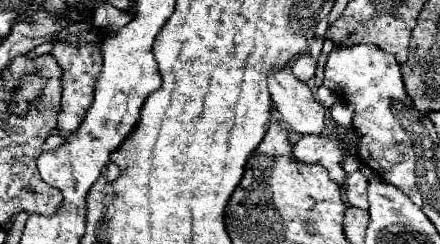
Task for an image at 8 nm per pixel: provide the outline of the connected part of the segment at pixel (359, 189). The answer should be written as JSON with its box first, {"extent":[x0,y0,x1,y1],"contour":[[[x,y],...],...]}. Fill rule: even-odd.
{"extent":[346,170,368,210],"contour":[[[360,170],[352,172],[348,176],[348,188],[346,188],[346,200],[348,200],[348,204],[366,210],[368,208],[366,188],[368,188],[368,182],[366,182],[366,178],[362,178],[362,172]]]}

